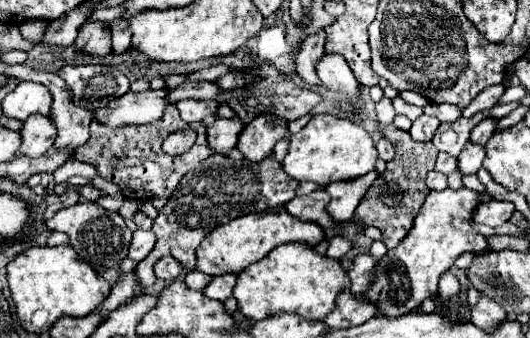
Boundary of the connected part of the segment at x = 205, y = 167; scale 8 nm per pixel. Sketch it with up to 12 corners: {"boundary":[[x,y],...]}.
{"boundary":[[218,153],[190,171],[154,219],[136,291],[172,255],[184,269],[212,227],[294,199],[272,155]]}

